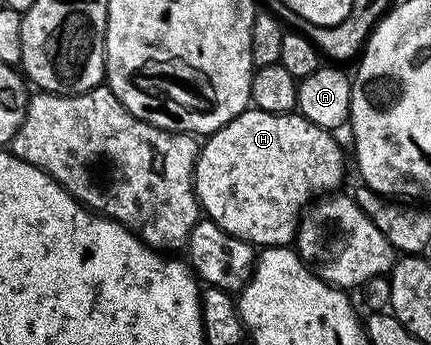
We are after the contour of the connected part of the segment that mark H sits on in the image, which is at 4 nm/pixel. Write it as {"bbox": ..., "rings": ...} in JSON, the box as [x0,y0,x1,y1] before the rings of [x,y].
{"bbox":[196,108,344,248],"rings":[[[255,108],[244,110],[234,120],[227,122],[221,130],[216,130],[203,139],[200,155],[196,157],[196,199],[200,201],[201,211],[206,215],[207,221],[218,224],[218,228],[252,243],[257,248],[288,246],[295,239],[297,225],[309,203],[343,187],[340,185],[344,182],[344,150],[336,143],[336,137],[333,131],[318,128],[318,124],[310,124],[310,120],[306,120],[299,112],[275,114]]]}

